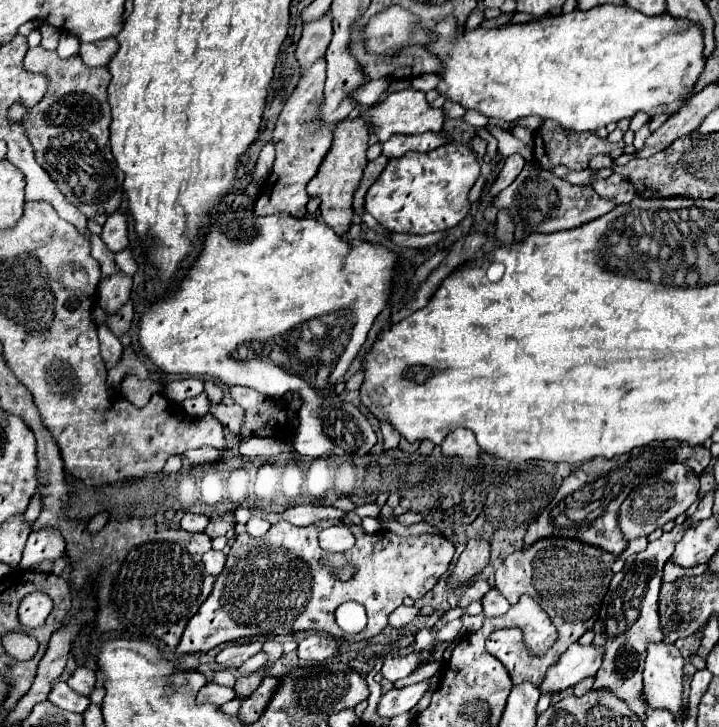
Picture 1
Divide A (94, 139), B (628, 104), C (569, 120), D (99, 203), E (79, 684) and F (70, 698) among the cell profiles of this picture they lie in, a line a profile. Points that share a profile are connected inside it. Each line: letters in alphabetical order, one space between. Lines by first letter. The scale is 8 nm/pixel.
A D
B C
E
F

